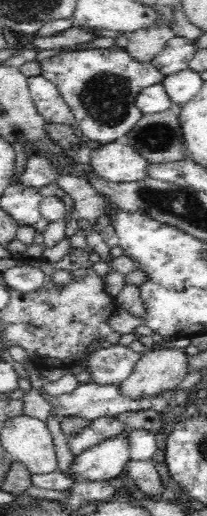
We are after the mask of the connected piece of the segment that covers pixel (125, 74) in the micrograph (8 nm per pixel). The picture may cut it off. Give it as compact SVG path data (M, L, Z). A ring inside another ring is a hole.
M114 44L109 48L60 51L57 55L43 59L42 77L55 83L79 124L81 136L86 140L108 145L125 140L137 128L144 117L143 111L136 103L138 96L151 84L163 82L166 76L152 61L140 61L131 56L126 47Z

